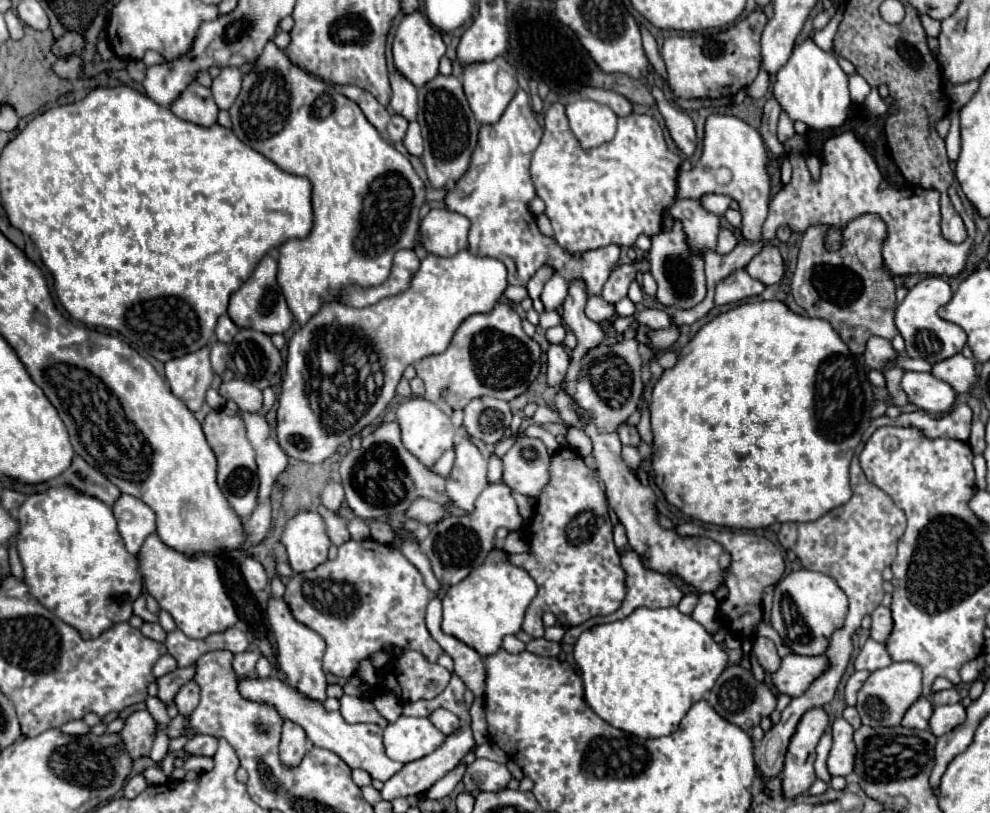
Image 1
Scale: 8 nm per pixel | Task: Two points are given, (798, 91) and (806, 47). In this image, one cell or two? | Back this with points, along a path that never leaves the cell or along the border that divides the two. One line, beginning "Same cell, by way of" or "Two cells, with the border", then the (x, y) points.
Same cell, by way of (802, 69)

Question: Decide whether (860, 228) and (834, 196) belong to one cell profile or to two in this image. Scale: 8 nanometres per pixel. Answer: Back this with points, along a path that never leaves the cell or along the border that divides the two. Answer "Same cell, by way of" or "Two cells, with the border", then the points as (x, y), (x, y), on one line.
Two cells, with the border (841, 248), (844, 243), (844, 228), (847, 228), (847, 225), (852, 220), (868, 214), (878, 215), (886, 225), (886, 239), (881, 247)

